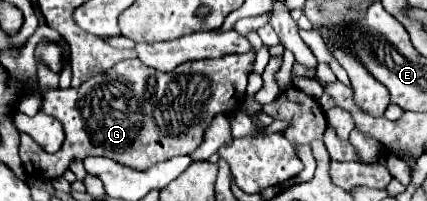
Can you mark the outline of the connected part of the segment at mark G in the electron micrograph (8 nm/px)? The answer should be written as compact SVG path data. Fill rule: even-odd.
M229 54L223 58L215 58L215 60L183 62L181 66L177 66L177 70L165 74L165 72L147 68L139 60L121 60L111 70L85 80L79 88L51 90L43 96L41 110L55 116L63 124L65 144L61 146L61 150L57 154L47 154L45 150L39 150L39 146L27 134L21 134L19 154L23 160L23 168L25 168L27 176L31 176L35 180L53 180L53 178L59 178L69 168L71 158L83 160L85 156L107 156L133 170L147 170L149 166L169 160L173 156L193 154L195 148L201 144L203 134L205 134L207 126L211 124L211 120L217 114L231 116L237 110L237 106L243 104L247 76L251 74L253 64L255 64L255 54ZM157 106L167 106L167 110L165 110L167 112L167 132L163 132L155 120Z

